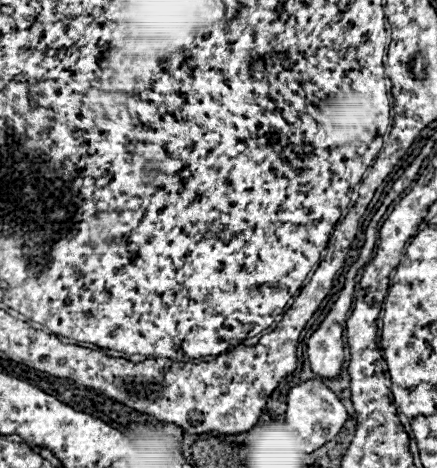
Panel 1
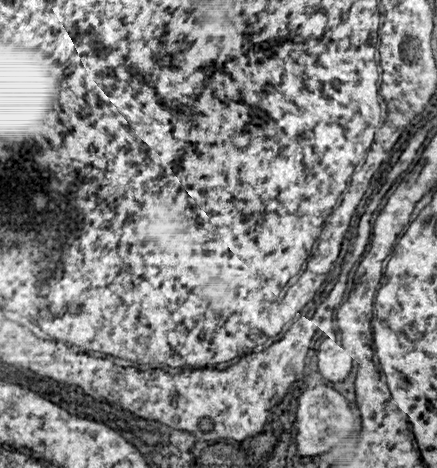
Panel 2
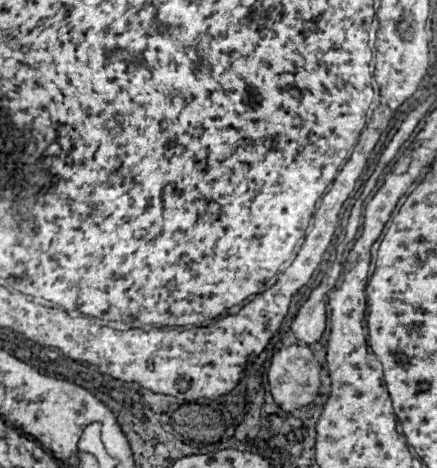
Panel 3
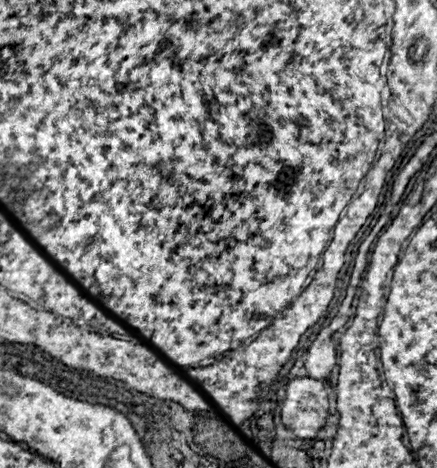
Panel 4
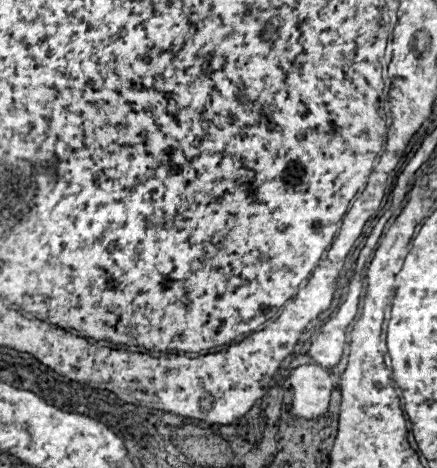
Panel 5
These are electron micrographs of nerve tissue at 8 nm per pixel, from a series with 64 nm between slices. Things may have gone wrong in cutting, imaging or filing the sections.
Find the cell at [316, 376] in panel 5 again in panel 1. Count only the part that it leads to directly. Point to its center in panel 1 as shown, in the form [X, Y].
[315, 415]

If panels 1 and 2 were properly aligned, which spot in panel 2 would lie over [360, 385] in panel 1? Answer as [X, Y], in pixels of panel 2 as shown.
[368, 395]

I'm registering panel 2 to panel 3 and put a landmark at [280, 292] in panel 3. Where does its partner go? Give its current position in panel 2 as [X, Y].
[305, 330]

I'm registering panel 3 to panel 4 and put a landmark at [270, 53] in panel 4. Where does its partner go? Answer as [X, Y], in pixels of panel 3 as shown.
[258, 21]

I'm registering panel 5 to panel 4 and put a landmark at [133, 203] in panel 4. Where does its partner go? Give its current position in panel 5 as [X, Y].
[143, 192]

